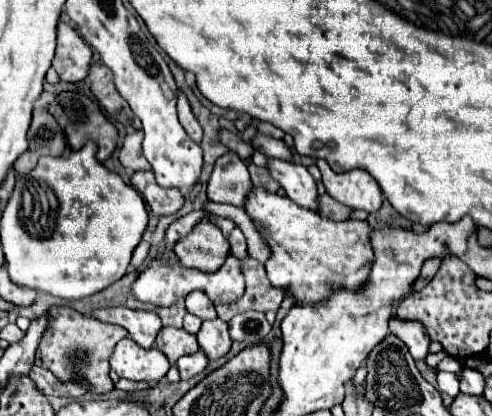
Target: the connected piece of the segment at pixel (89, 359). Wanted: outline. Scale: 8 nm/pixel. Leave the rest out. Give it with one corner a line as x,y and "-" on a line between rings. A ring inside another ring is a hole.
53,306
49,308
49,330
41,338
37,358
41,360
41,366
53,372
59,380
67,382
73,378
85,378
95,394
107,394
113,390
113,380
109,378
109,358
115,344
125,336
127,332
121,326
99,322
67,306

